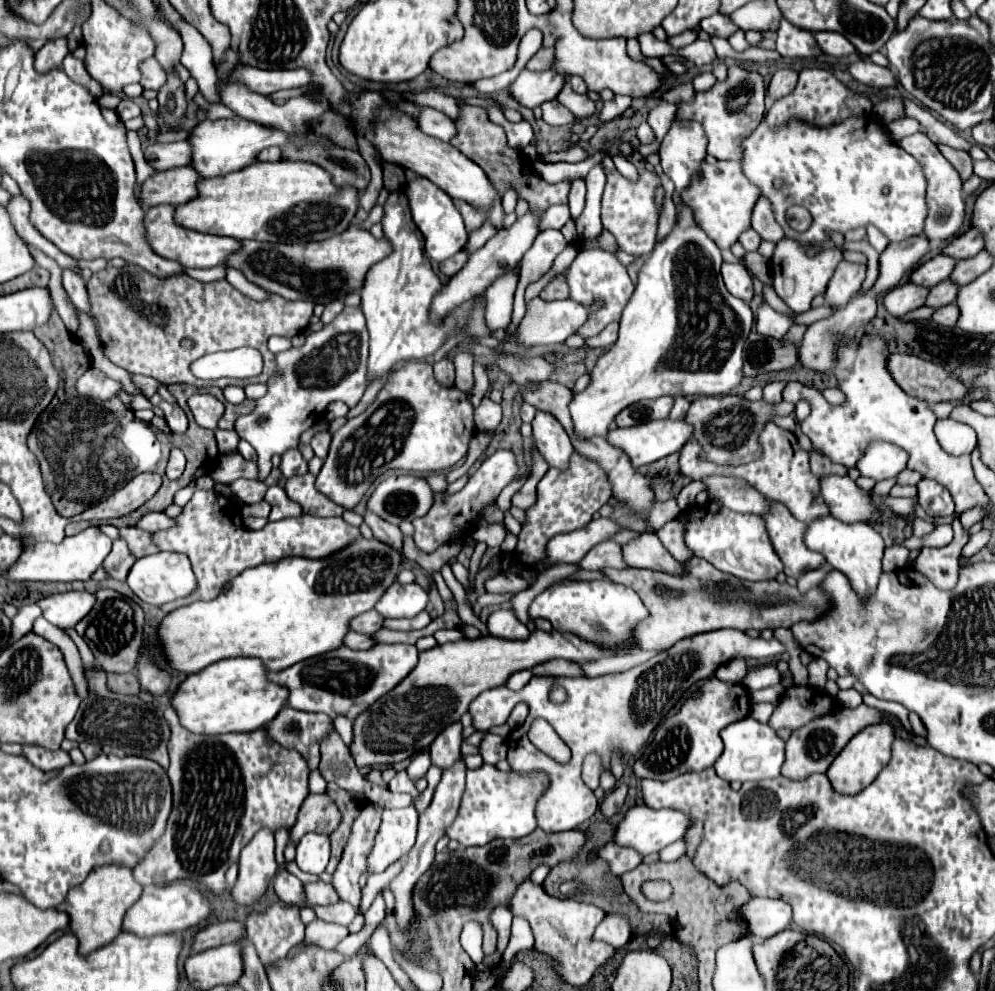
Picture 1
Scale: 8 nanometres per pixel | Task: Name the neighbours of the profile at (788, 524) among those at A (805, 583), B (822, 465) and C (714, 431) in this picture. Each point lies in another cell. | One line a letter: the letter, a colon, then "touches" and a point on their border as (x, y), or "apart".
A: touches (811, 569)
B: apart
C: apart

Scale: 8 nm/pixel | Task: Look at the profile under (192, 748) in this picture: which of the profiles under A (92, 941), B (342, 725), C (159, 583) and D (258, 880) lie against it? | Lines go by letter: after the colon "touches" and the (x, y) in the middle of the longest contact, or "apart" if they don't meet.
A: touches (136, 878)
B: apart
C: apart
D: touches (252, 837)

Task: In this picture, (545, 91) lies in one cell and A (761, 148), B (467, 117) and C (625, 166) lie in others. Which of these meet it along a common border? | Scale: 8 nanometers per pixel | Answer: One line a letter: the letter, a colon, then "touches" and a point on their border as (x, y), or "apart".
A: apart
B: apart
C: apart

